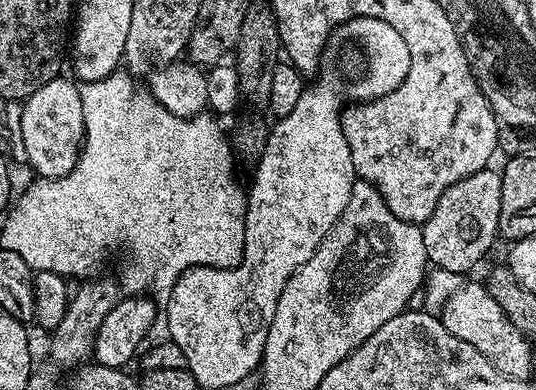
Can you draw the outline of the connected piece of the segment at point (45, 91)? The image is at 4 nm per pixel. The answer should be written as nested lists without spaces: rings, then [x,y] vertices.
[[[58,75],[54,81],[48,81],[26,97],[20,106],[21,145],[25,148],[30,167],[41,179],[65,177],[73,169],[81,152],[85,135],[81,91],[72,80],[69,81],[64,81],[64,76]]]

